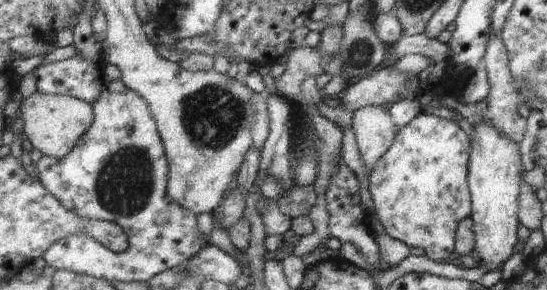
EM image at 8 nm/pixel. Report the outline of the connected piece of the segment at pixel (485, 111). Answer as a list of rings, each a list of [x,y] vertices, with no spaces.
[[[491,28],[491,40],[487,47],[487,54],[485,55],[485,70],[487,72],[488,84],[490,86],[488,95],[480,102],[474,104],[461,103],[458,98],[454,96],[444,96],[444,98],[438,98],[432,92],[421,96],[418,100],[420,107],[425,108],[432,107],[438,108],[438,106],[444,106],[444,108],[450,108],[455,110],[472,126],[487,123],[494,126],[501,136],[512,140],[518,144],[522,143],[522,140],[526,137],[527,132],[527,120],[522,118],[518,114],[518,107],[522,104],[522,96],[514,86],[514,78],[511,74],[511,60],[504,45],[504,42],[500,37],[493,34]]]

